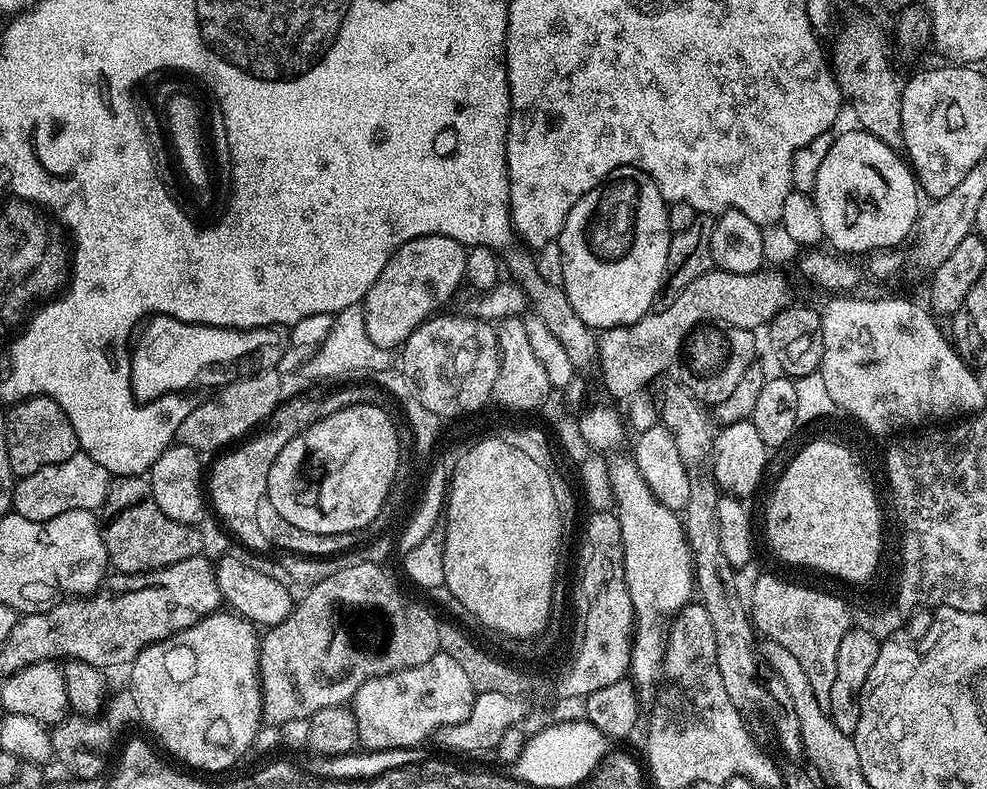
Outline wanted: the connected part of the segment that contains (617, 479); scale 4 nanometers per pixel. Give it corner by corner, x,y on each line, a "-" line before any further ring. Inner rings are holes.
631,455
616,456
608,464
607,483
612,484
612,496
616,499
614,511
620,517
620,541
624,547
624,577
632,603
634,617
634,639
632,642
632,666
630,676
641,689
648,690
657,683
661,675
661,664
664,661
666,629
677,613
688,604
693,603
697,591
696,572
693,568
693,555
688,544
684,528
684,520
677,513
670,511
646,486
642,474
638,470
635,459
-
674,580
682,584
682,588
674,588

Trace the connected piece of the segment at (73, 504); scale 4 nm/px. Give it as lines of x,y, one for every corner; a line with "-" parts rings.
78,450
66,458
66,462
42,466
42,470
34,470
34,474
19,477
12,485
11,511
34,522
58,518
58,514
66,514
66,510
92,512
103,506
108,496
108,480
110,473
106,466
98,466
94,458

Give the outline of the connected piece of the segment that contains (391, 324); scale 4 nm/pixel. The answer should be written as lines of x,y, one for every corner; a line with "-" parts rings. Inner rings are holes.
423,236
414,238
400,247
386,262
378,282
370,286
364,295
364,325
376,348
399,349
408,341
410,334
425,320
437,315
440,308
465,283
463,271
452,269
448,248
455,249
454,238

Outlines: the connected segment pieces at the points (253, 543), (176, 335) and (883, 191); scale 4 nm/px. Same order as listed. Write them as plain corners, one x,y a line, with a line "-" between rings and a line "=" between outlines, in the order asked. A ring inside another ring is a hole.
271,417
267,421
266,426
261,427
258,432
261,436
268,438
268,444
272,444
272,448
246,448
244,452
240,452
240,456
234,456
230,450
225,451
212,468
212,477
207,477
206,492
210,497
210,504
216,507
216,512
225,520
226,523
232,524
232,532
237,541
245,548
251,550
264,550
269,547
268,540
262,534
262,530
258,530
258,522
255,516
256,500
267,497
268,495
268,475
270,474
270,466
274,466
274,458
278,458
278,454
282,454
280,448
276,448
276,444
290,442
294,438
292,432
288,432
288,420
278,420
-
276,428
284,428
284,440
272,440
272,436
268,436
268,429
276,432
-
232,480
236,480
236,484
240,484
240,480
244,480
246,490
244,492
232,492
-
232,500
236,500
236,504
232,504
-
240,500
244,500
240,503
=
164,313
153,315
146,323
138,351
131,355
131,388
141,403
163,399
172,392
186,389
207,369
229,365
256,350
270,348
283,354
290,346
291,327
271,324
270,327
210,327
=
868,132
833,139
830,154
818,170
814,199
822,217
824,240
840,254
895,249
895,244
913,235
922,209
922,192
907,159

